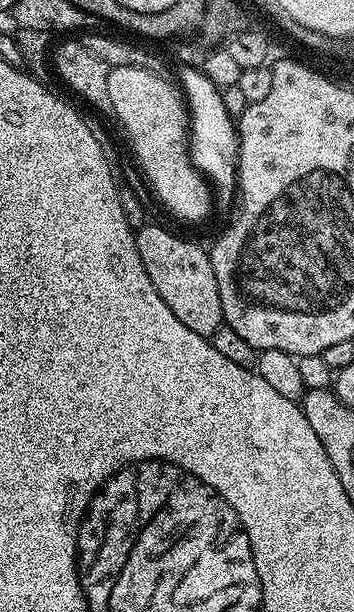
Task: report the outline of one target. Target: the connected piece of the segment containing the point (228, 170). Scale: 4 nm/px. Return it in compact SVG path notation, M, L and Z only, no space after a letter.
M182 65L177 72L178 79L187 78L191 88L199 94L201 106L205 110L207 126L189 126L188 149L191 152L191 161L199 172L212 184L217 195L217 204L228 208L234 203L238 189L238 156L239 142L238 129L234 119L225 111L225 104L221 101L220 87L214 85L203 71L194 65Z

